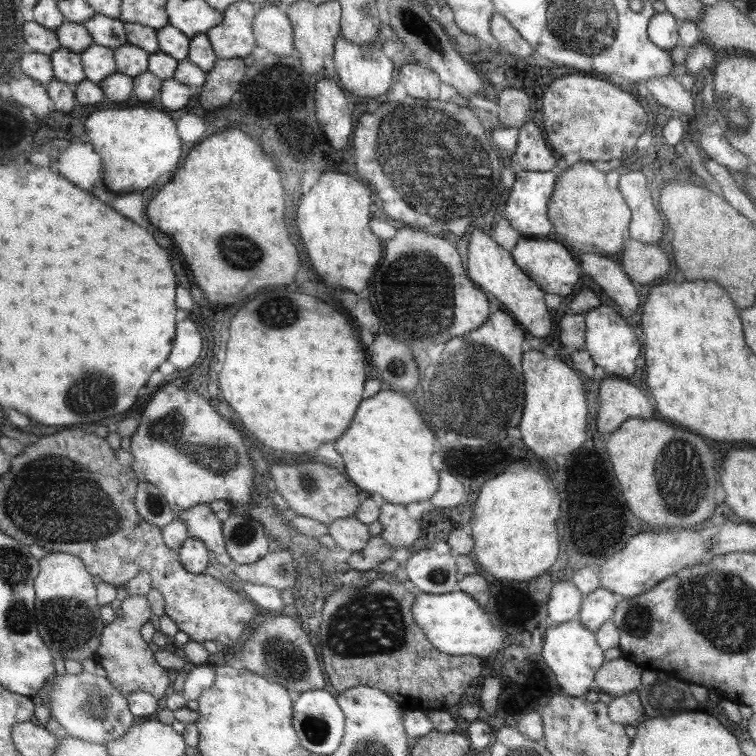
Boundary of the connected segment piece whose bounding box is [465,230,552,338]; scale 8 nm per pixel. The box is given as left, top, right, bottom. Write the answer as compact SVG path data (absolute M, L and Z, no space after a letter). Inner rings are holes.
M482 230L471 231L469 234L468 252L466 252L466 264L468 274L476 282L480 290L488 291L496 300L499 300L510 313L516 317L528 332L536 338L546 338L552 330L550 312L544 304L544 292L535 280L533 280L516 262L512 256L499 245L488 232Z

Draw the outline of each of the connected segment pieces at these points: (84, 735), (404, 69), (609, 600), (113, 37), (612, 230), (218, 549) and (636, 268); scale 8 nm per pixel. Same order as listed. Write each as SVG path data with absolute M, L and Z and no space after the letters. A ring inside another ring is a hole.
M65 673L55 675L48 681L50 688L51 714L61 724L61 732L91 743L104 744L106 741L124 737L126 731L137 721L128 708L128 701L106 677Z
M413 60L401 66L398 81L412 98L438 98L443 84L432 69Z
M597 588L594 592L584 596L579 621L588 630L597 631L605 622L611 620L616 609L619 608L620 598L614 591Z
M95 13L83 25L88 29L88 33L92 35L93 42L100 46L114 50L127 43L124 23L120 19L112 19Z
M577 162L572 168L561 166L559 180L556 198L551 198L548 205L558 239L568 238L568 242L578 242L576 246L591 249L598 255L609 256L620 252L624 246L624 232L628 230L628 224L631 224L630 210L622 198L622 192L610 188L606 184L606 176L592 164Z
M196 505L191 509L176 514L188 528L189 537L199 539L212 550L218 562L226 566L235 566L234 560L228 555L226 538L222 536L222 524L210 510L210 505Z
M630 238L622 252L622 266L632 282L646 285L666 276L672 268L668 256L658 243L646 244Z

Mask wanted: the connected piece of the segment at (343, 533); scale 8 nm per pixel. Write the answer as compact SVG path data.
M343 518L329 524L329 534L336 542L337 549L359 552L370 540L369 528L358 518Z

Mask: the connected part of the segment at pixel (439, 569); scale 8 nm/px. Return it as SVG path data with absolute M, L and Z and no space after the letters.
M433 549L414 553L413 556L408 559L406 572L408 573L407 580L415 582L416 588L420 589L423 593L446 594L454 591L454 586L459 584L458 576L456 576L458 570L456 570L454 557L450 556L450 554L440 556L440 554L437 554Z

